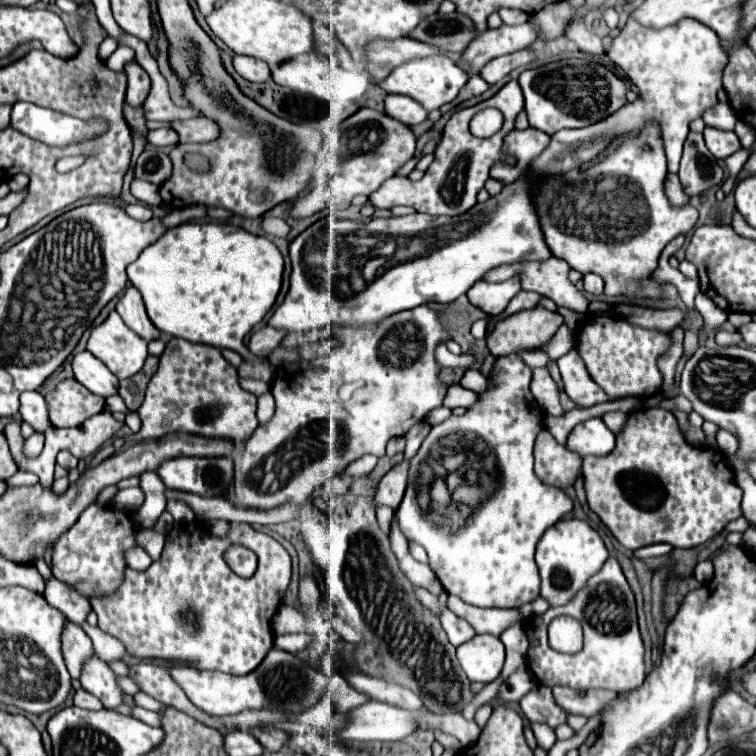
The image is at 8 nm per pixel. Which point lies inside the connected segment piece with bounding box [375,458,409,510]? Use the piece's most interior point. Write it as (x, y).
(391, 489)

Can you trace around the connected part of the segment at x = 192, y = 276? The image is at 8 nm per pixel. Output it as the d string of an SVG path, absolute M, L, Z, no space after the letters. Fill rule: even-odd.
M189 222L169 228L127 266L127 276L143 294L147 316L163 332L189 342L229 348L245 356L243 338L275 304L283 276L283 256L265 236L217 222Z

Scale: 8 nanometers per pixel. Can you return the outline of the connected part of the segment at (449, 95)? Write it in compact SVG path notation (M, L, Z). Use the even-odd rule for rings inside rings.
M425 56L425 58L415 58L409 60L405 64L401 64L399 68L393 68L393 72L379 82L379 86L387 92L387 94L403 94L409 96L413 100L417 100L427 112L441 108L443 104L455 100L455 96L459 94L459 90L463 88L463 84L467 82L467 74L447 56Z

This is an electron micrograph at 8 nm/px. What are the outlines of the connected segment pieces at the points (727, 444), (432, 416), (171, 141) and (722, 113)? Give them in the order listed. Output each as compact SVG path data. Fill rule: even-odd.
M719 430L719 432L717 432L717 446L719 446L719 450L723 450L725 454L733 454L733 452L737 450L739 442L737 442L737 438L735 438L731 432Z
M439 406L439 408L435 408L433 412L429 412L427 422L429 422L431 426L435 426L435 424L441 424L443 420L447 420L449 416L451 416L451 410L449 410L449 408L445 408L445 406Z
M159 128L159 130L151 130L147 140L153 146L175 146L179 142L179 134L173 128Z
M717 104L715 108L711 108L709 112L703 114L703 120L707 126L719 128L719 130L733 130L737 116L729 104Z

